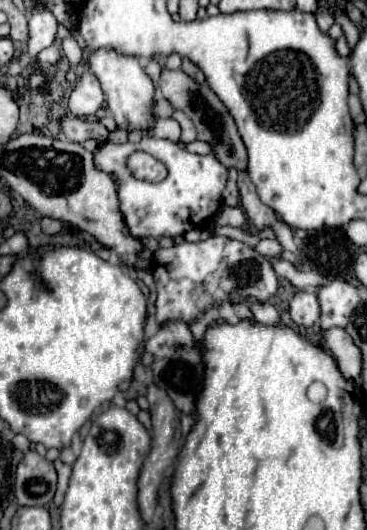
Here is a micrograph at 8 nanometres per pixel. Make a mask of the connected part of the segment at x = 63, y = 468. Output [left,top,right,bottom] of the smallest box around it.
[54,459,72,505]

